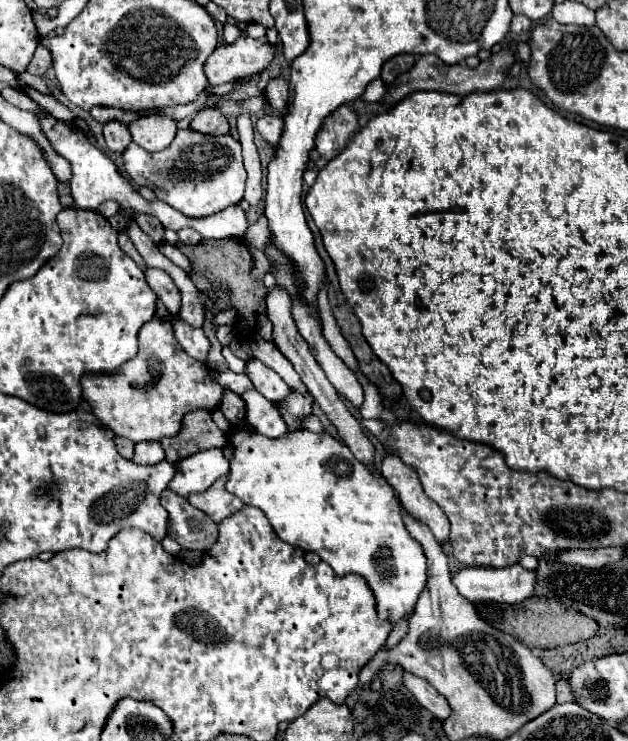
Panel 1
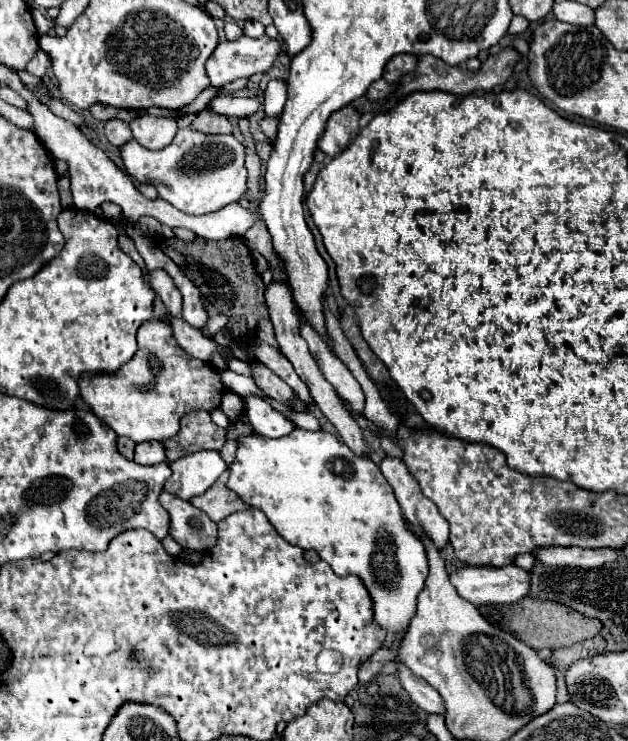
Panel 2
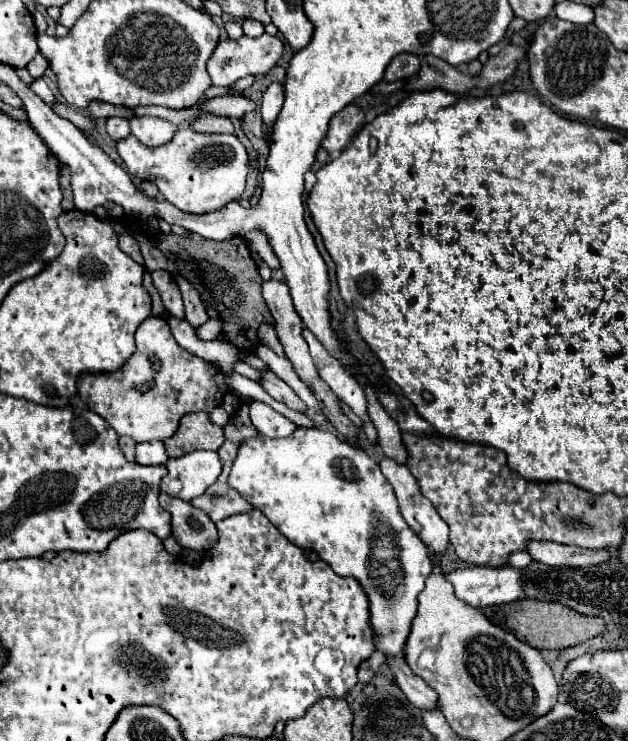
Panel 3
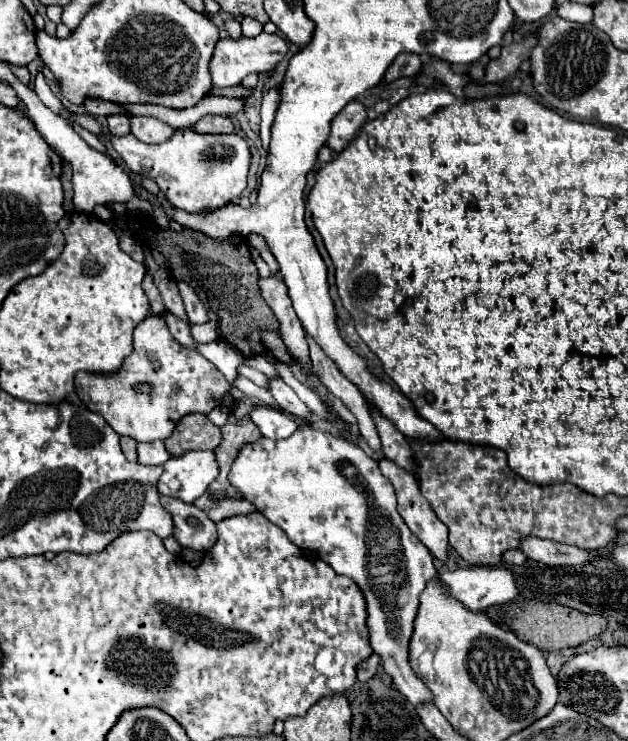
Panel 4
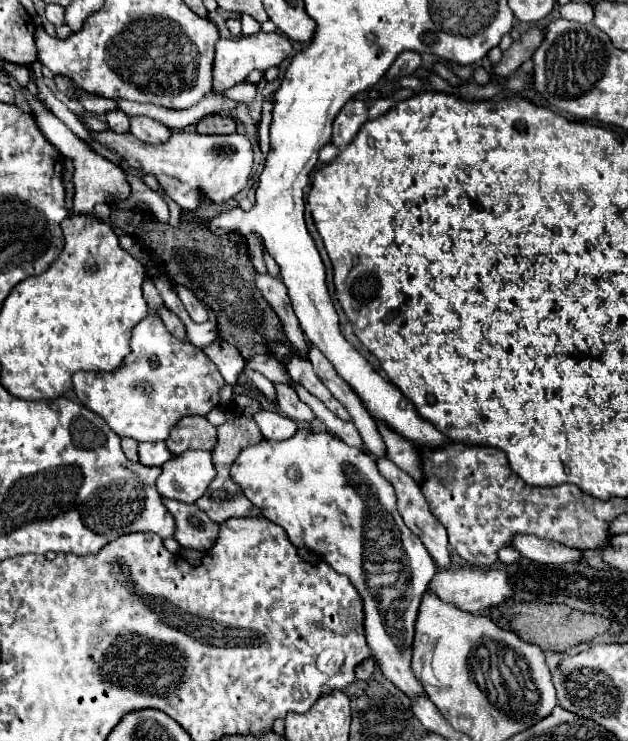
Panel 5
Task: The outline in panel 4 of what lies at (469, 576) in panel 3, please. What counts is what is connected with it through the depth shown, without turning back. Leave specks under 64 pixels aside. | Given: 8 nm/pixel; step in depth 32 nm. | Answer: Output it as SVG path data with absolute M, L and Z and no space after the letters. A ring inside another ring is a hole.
M476 566L442 572L440 580L450 588L450 594L470 610L484 610L494 604L510 602L520 592L514 572L502 566Z

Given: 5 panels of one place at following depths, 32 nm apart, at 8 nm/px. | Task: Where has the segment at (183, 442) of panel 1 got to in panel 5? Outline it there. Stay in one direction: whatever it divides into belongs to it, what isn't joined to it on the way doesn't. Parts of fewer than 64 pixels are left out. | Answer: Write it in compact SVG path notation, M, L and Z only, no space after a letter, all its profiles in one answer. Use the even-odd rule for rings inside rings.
M186 416L170 432L166 446L174 456L180 456L186 450L212 450L216 442L216 426L212 426L206 416Z

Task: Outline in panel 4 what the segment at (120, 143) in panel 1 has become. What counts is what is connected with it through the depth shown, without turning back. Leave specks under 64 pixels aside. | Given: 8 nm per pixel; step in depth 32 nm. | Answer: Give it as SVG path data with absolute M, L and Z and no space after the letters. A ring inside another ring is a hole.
M108 116L108 132L110 132L110 136L126 136L126 134L130 134L128 116Z

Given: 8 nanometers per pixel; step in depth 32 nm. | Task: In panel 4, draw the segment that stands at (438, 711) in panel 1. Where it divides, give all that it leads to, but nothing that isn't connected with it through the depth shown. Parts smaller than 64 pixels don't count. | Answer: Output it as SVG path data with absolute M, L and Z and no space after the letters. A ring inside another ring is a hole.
M298 426L298 430L290 438L260 438L252 444L244 444L232 464L228 480L242 492L248 502L256 506L256 510L260 510L272 524L282 528L292 544L302 550L318 552L318 556L326 564L330 564L336 574L346 574L356 584L360 584L360 590L364 592L364 598L368 602L370 644L382 658L386 674L392 676L394 686L414 706L432 702L434 694L418 676L414 676L408 664L408 642L416 618L418 596L426 588L426 582L436 574L434 558L398 514L394 488L382 476L378 462L370 458L360 446L350 444L342 436L308 426Z

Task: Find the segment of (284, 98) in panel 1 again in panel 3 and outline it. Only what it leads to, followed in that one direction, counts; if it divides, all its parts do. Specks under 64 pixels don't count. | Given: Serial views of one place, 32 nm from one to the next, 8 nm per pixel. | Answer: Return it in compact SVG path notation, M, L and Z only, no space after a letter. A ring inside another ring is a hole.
M272 82L272 84L266 88L266 92L264 92L264 96L262 96L262 106L260 106L260 110L262 110L262 122L264 122L264 138L266 138L266 142L268 143L270 134L268 134L266 126L276 120L276 116L278 116L280 110L282 110L282 104L284 104L284 84Z

